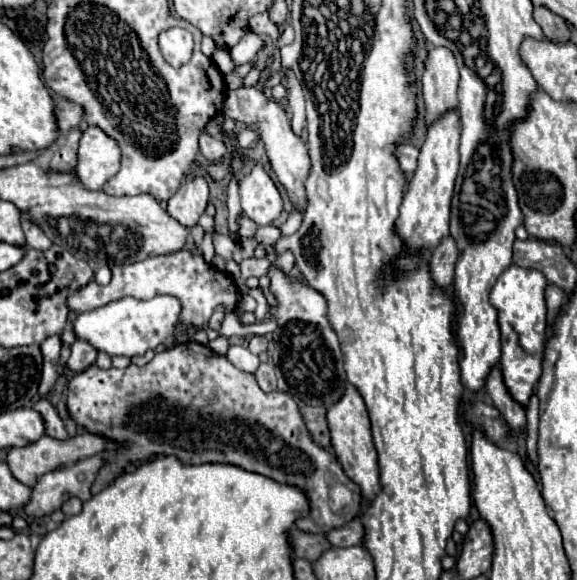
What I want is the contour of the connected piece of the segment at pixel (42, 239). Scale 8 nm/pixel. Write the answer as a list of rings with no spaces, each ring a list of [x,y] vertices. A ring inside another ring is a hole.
[[[22,211],[22,231],[26,235],[26,245],[34,247],[34,249],[48,249],[52,245],[52,241],[44,235],[44,231],[28,217],[26,211]]]

